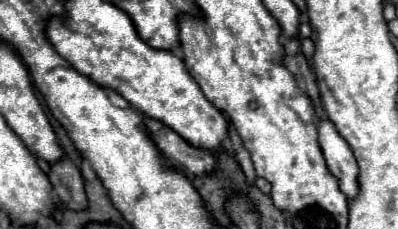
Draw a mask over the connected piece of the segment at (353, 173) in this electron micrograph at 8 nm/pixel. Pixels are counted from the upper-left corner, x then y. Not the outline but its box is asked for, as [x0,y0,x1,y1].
[318,118,358,200]

